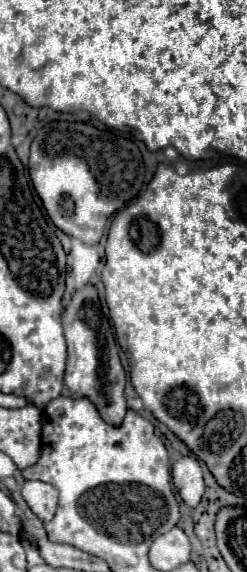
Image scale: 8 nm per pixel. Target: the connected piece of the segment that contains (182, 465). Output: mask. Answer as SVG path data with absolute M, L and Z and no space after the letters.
M182 456L172 464L172 480L184 504L196 508L204 496L202 468L194 456Z

